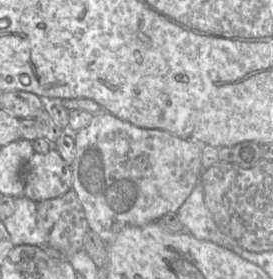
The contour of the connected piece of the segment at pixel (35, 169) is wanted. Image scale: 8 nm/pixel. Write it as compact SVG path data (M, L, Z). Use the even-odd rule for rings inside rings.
M53 147L47 154L34 153L23 166L24 196L41 202L60 197L72 188L69 164Z

